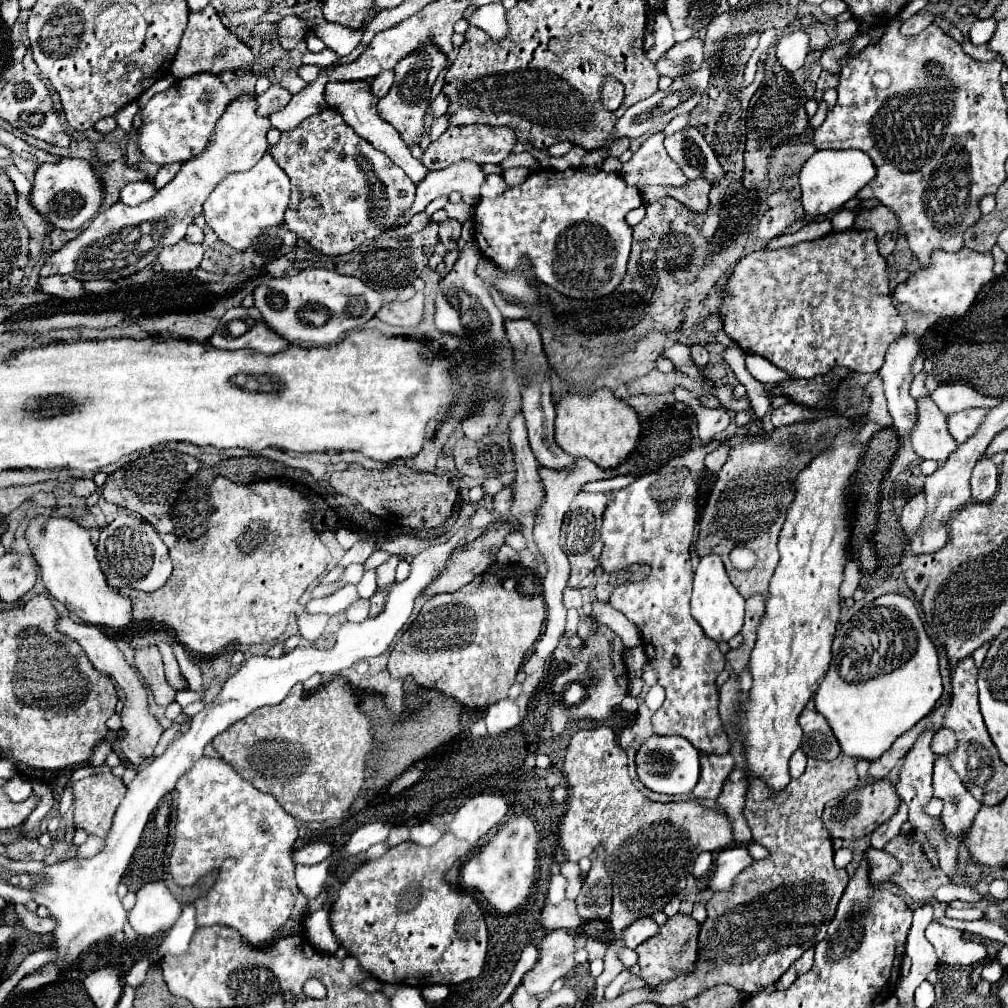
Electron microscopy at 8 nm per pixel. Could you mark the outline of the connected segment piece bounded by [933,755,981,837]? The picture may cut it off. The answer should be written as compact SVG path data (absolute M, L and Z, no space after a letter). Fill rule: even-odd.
M939 755L935 761L933 795L943 799L943 803L945 803L941 819L947 827L947 831L961 837L961 831L965 831L965 827L969 827L969 823L973 821L973 815L977 813L977 807L981 807L981 803L963 787L957 771L951 767L951 763L945 755Z

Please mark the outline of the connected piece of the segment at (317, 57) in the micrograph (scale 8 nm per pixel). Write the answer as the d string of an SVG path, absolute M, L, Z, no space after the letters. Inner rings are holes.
M331 49L313 53L313 51L305 51L303 55L303 63L315 63L315 65L335 65L337 63L337 55Z

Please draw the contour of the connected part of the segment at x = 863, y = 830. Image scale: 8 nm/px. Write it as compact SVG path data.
M887 779L875 781L861 789L853 789L847 795L843 795L843 799L839 799L837 803L827 805L823 811L823 825L827 827L831 837L859 839L859 837L873 833L875 827L879 827L881 823L891 819L891 815L899 809L899 805L901 805L901 797L897 795L895 785Z

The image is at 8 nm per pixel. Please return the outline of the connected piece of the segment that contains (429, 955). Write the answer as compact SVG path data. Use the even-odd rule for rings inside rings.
M445 833L431 847L405 841L397 847L391 847L383 857L365 861L351 873L331 905L329 919L339 945L345 947L347 955L357 959L361 971L369 973L381 983L399 983L419 989L437 983L459 985L467 979L479 977L487 955L485 919L471 895L453 891L445 881L445 873L467 853L467 841L457 839L453 833Z

